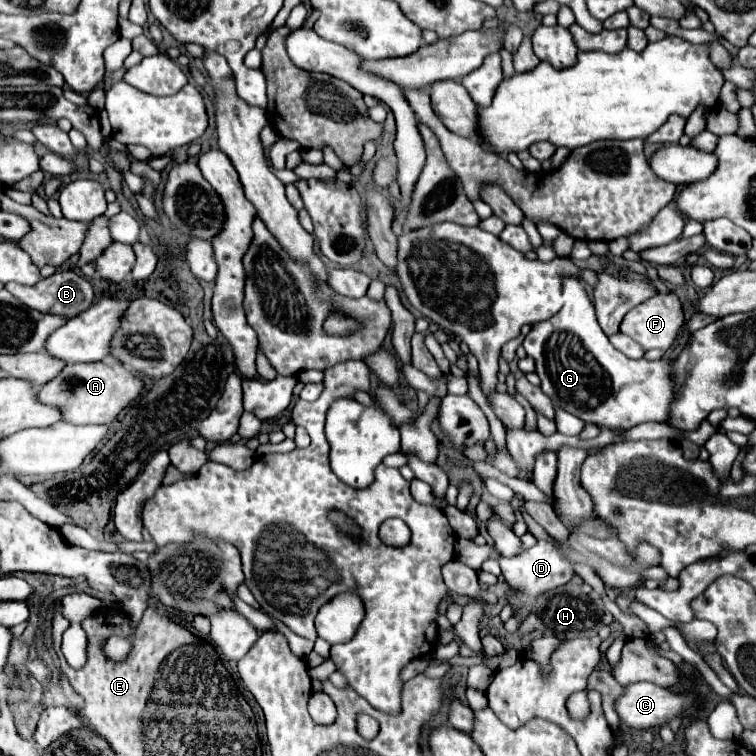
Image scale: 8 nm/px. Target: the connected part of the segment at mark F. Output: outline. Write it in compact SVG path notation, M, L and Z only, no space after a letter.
M657 293L631 309L621 321L621 333L635 339L645 351L669 349L685 323L681 301L675 293Z

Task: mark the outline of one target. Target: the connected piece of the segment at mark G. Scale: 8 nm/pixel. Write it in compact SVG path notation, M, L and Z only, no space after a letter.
M565 277L563 279L563 297L565 303L559 313L555 313L551 319L535 323L529 331L529 335L523 341L523 349L529 357L535 359L537 375L541 379L541 389L551 397L555 405L569 411L571 415L577 415L583 421L597 423L607 429L615 427L635 427L645 421L657 421L665 423L669 419L669 407L675 399L675 369L671 359L659 359L659 361L647 361L647 359L629 359L621 351L617 351L607 335L601 331L597 319L595 319L595 307L585 291L585 283L577 277Z

